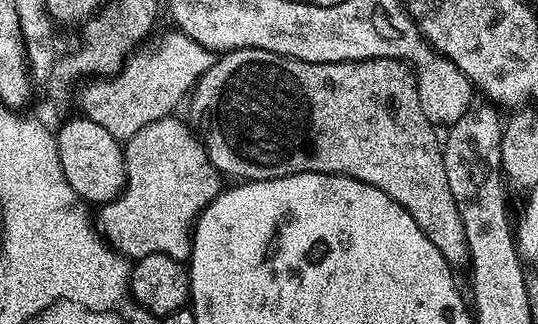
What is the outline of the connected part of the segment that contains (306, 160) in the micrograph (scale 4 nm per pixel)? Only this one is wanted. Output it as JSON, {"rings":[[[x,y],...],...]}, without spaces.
{"rings":[[[230,49],[222,52],[214,60],[212,67],[199,78],[188,98],[188,105],[188,124],[195,127],[211,163],[217,168],[217,172],[226,178],[237,177],[233,179],[240,179],[242,182],[270,181],[296,173],[333,173],[337,177],[354,177],[356,181],[362,181],[371,187],[379,187],[379,191],[383,191],[383,195],[391,195],[391,199],[398,201],[409,212],[411,219],[415,219],[415,223],[419,223],[423,235],[427,235],[427,239],[431,239],[431,243],[435,243],[435,247],[439,247],[443,259],[447,259],[449,265],[460,267],[460,265],[468,266],[470,264],[463,219],[459,219],[459,211],[455,207],[455,195],[451,195],[451,187],[447,183],[447,167],[443,167],[443,155],[441,154],[443,145],[439,140],[438,130],[427,119],[427,115],[423,115],[423,103],[419,103],[417,78],[414,70],[406,62],[399,61],[396,57],[372,57],[366,61],[307,63],[294,57],[284,57],[278,53],[272,53],[266,49]]]}

